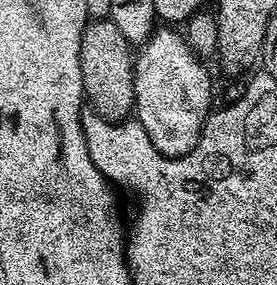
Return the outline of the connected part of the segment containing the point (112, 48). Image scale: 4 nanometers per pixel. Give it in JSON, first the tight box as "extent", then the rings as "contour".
{"extent":[81,18,135,122],"contour":[[[95,18],[85,26],[81,34],[81,78],[83,95],[90,111],[112,122],[122,121],[132,115],[135,106],[135,59],[132,45],[117,30],[110,18]]]}

